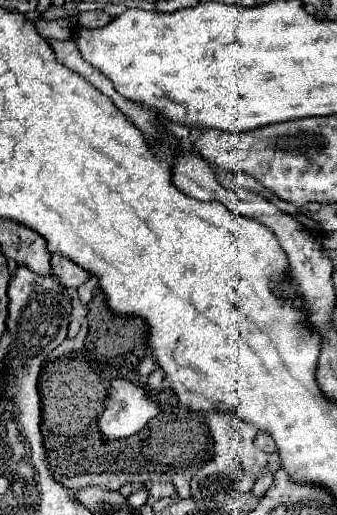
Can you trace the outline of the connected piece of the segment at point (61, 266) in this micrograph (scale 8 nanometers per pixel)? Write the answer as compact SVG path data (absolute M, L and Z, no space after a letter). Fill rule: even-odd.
M61 254L51 256L51 268L65 288L79 288L81 284L85 284L91 278L91 274L87 270L83 270L81 266L77 266L75 262L71 262L69 258L65 258Z

